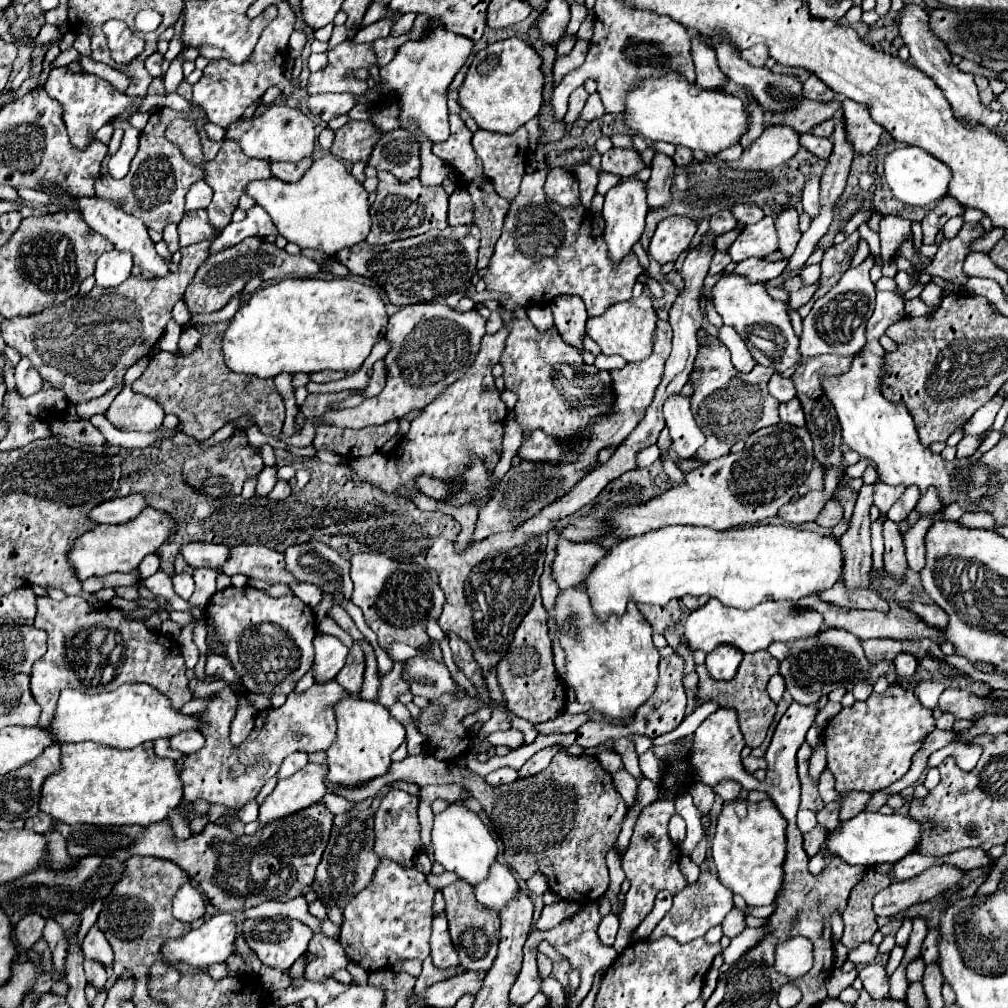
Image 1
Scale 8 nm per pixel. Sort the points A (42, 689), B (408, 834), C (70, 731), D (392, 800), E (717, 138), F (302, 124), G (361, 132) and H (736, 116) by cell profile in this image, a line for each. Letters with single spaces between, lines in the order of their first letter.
A
B D
C
E H
F
G

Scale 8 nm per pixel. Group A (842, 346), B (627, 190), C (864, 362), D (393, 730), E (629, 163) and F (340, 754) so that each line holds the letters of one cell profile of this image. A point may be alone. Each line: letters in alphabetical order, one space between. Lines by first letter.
A
B
C
D F
E

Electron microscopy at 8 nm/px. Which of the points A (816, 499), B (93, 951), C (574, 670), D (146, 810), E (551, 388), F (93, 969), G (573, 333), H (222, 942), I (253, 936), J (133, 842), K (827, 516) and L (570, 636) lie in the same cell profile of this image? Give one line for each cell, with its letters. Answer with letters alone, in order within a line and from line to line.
A
B
C L
D
E
F
G
H
I
J
K

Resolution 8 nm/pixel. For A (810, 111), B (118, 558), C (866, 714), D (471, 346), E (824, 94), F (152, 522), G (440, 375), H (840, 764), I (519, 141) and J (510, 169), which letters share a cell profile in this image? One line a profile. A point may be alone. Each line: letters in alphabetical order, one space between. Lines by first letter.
A
B F
C H
D G
E
I J

